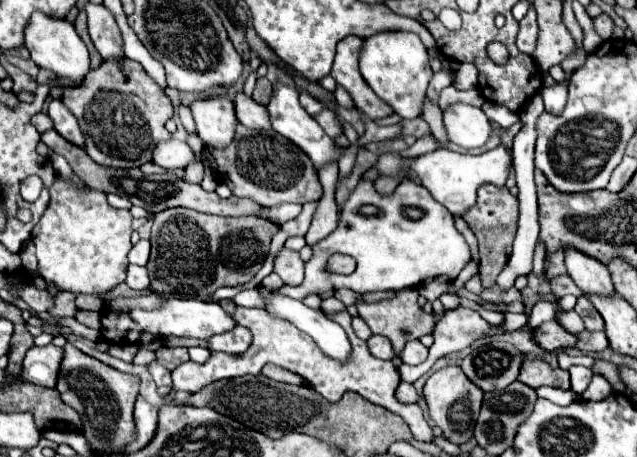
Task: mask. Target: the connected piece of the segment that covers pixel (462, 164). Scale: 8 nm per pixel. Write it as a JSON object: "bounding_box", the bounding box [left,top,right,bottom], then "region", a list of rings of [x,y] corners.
{"bounding_box":[372,144,512,218],"region":[[[500,144],[498,148],[478,154],[478,156],[460,154],[460,152],[452,152],[446,148],[438,148],[434,152],[428,152],[428,154],[416,156],[416,158],[402,158],[396,152],[386,152],[386,154],[378,156],[372,170],[376,170],[380,176],[392,176],[392,178],[396,178],[404,170],[414,174],[420,180],[420,184],[432,194],[432,198],[436,202],[446,206],[454,216],[462,218],[474,206],[478,186],[494,184],[498,188],[502,188],[506,184],[512,161],[511,153]]]}

